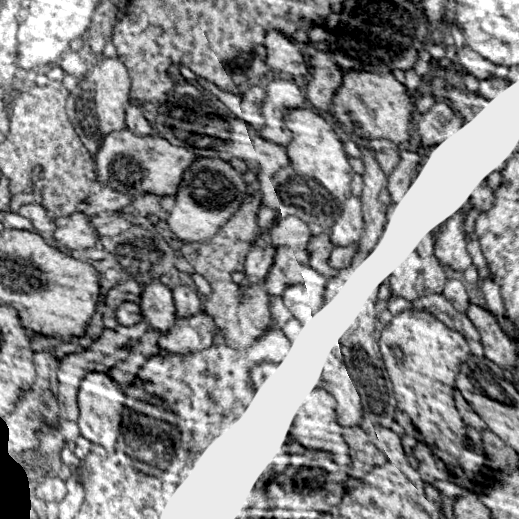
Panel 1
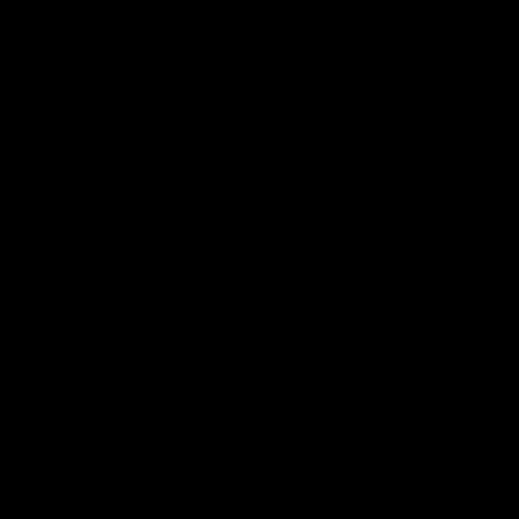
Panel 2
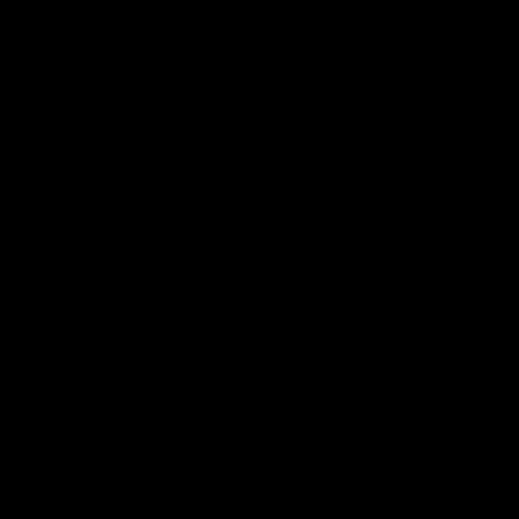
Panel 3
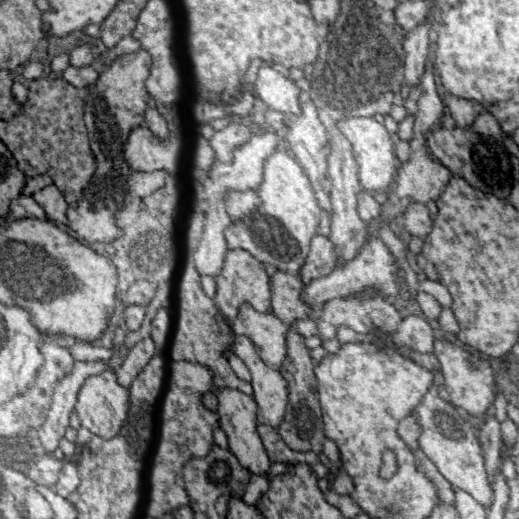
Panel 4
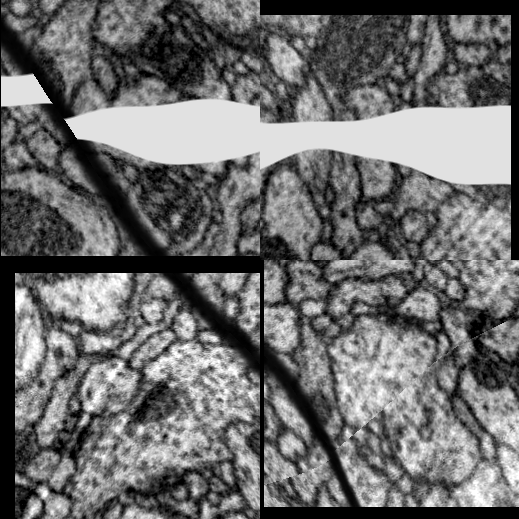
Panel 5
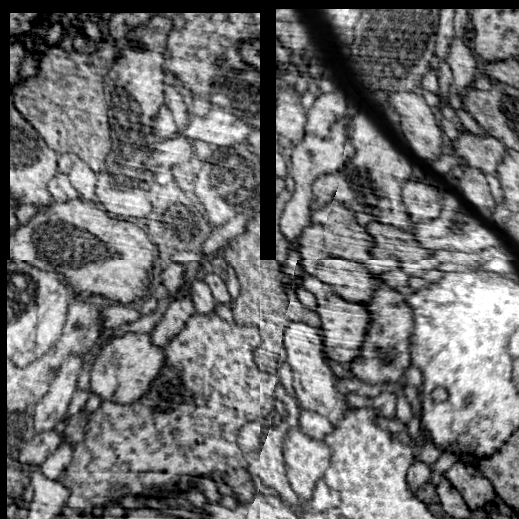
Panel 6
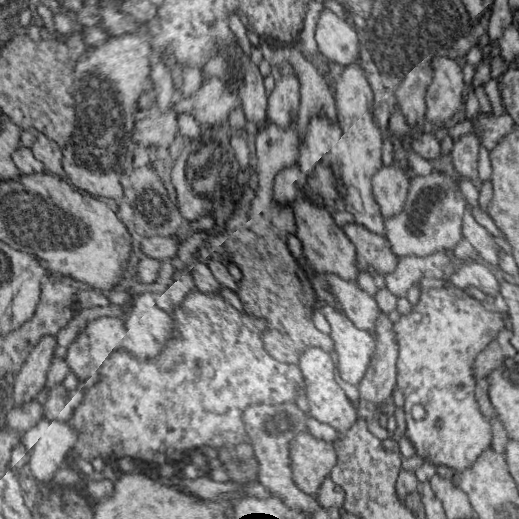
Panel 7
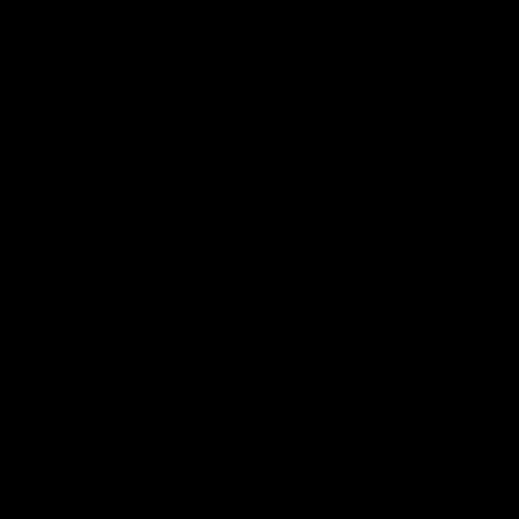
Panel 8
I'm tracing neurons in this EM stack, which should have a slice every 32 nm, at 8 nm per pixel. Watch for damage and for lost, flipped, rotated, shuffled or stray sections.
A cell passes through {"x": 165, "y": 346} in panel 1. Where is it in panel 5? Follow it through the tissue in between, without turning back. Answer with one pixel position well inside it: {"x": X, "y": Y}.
{"x": 208, "y": 337}

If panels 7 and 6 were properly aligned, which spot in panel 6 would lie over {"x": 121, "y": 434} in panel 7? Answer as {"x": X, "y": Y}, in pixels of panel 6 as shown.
{"x": 120, "y": 476}

